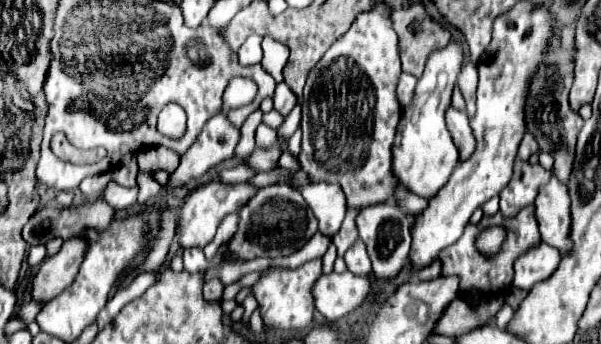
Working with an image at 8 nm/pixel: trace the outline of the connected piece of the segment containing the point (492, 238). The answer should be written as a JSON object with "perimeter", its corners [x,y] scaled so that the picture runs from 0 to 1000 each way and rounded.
{"perimeter":[[[817,657],[802,669],[794,686],[792,718],[804,744],[824,744],[842,692],[842,666]]]}

